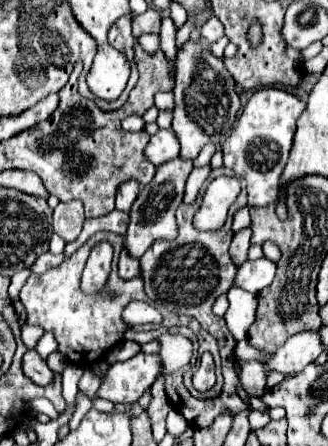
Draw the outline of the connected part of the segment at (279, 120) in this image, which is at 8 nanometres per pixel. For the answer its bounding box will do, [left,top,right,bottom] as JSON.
[223,87,305,207]

